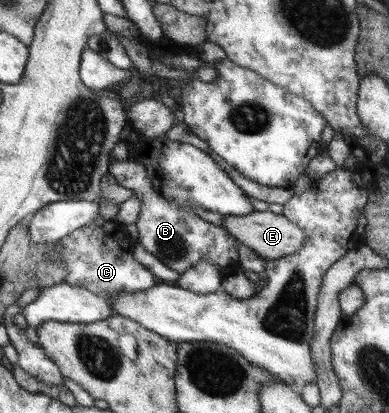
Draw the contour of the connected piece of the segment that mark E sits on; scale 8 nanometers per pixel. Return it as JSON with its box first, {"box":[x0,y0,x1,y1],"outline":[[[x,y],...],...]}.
{"box":[220,209,307,260],"outline":[[[269,209],[254,210],[246,216],[224,216],[223,225],[220,226],[240,243],[247,245],[256,254],[267,260],[280,259],[290,253],[300,251],[304,245],[307,234],[296,223],[289,221],[283,214],[275,215]]]}

